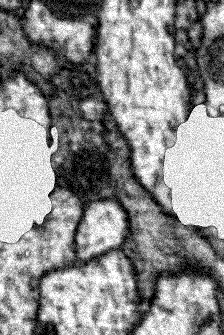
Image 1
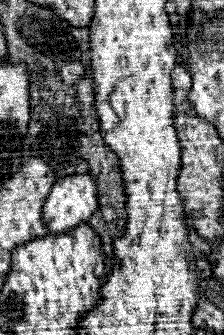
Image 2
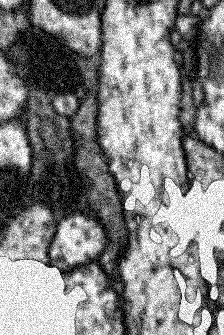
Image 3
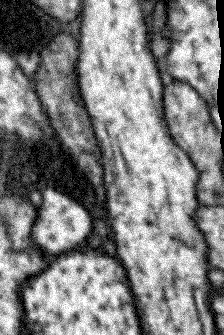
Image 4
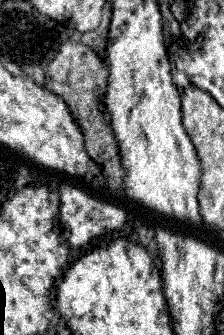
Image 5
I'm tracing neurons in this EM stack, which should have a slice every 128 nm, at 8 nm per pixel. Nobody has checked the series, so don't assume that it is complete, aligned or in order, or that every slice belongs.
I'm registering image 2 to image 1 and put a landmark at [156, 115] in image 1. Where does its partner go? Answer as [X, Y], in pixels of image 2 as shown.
[143, 89]

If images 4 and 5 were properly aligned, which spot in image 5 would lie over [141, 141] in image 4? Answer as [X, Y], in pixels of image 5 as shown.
[158, 156]

